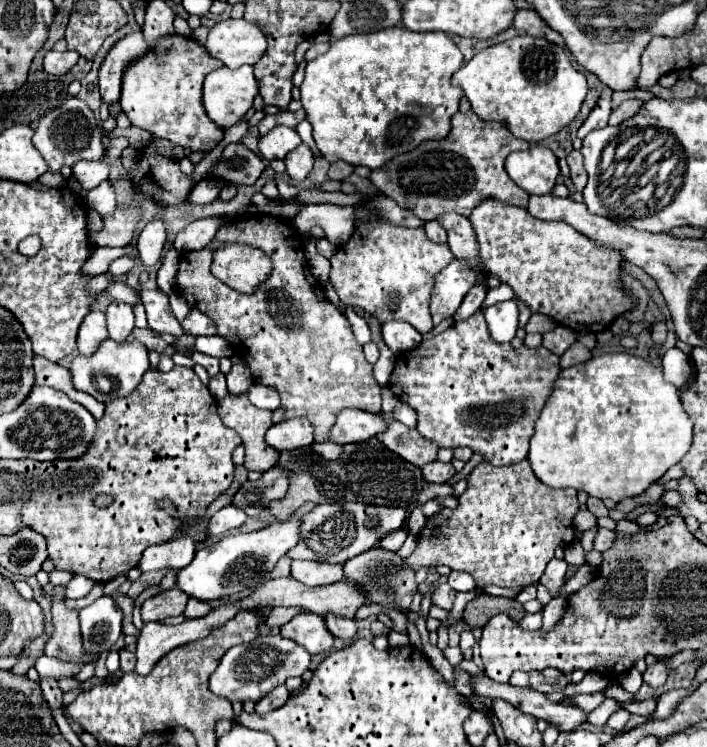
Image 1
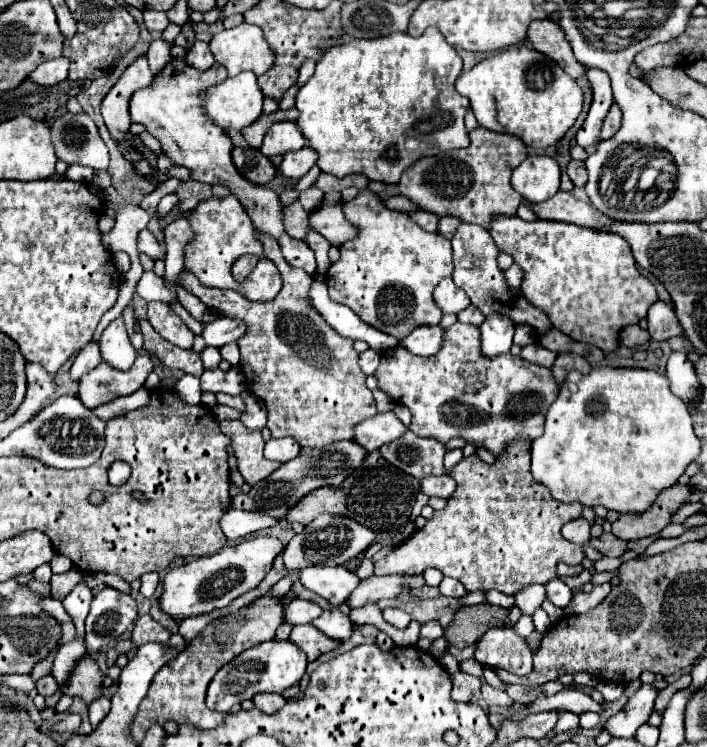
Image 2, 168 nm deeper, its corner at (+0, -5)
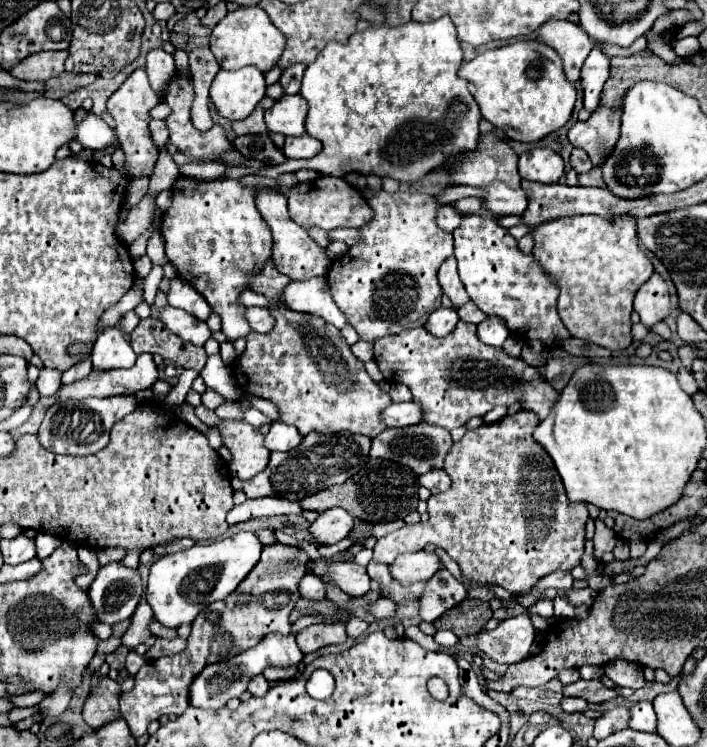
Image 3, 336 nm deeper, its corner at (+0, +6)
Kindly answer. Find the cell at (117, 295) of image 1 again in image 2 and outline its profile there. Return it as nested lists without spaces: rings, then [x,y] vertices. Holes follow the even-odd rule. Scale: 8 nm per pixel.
[[[138,319],[138,325],[144,335],[144,349],[154,353],[162,365],[166,365],[168,369],[180,369],[184,373],[200,377],[200,371],[204,371],[204,365],[198,353],[194,353],[192,349],[180,349],[170,341],[162,339],[148,323],[148,319]]]

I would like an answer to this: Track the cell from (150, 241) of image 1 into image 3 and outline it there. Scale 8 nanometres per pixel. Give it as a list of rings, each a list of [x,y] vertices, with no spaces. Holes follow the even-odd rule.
[[[174,278],[170,284],[170,290],[166,294],[168,304],[174,308],[182,308],[188,314],[196,316],[198,320],[208,320],[212,308],[208,308],[208,302],[186,282],[180,282],[180,278]]]

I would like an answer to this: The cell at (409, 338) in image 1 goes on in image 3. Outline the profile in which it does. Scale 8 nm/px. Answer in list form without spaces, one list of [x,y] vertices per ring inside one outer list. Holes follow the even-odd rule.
[[[438,308],[436,312],[430,314],[426,322],[426,330],[432,332],[434,336],[448,336],[458,324],[458,314],[454,308]]]

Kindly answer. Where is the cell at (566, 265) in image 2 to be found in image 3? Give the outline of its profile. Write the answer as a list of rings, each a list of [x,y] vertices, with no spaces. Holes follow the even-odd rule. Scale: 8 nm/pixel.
[[[628,214],[618,216],[616,220],[606,220],[600,216],[570,216],[544,222],[532,228],[534,234],[534,250],[532,254],[544,266],[544,270],[558,280],[560,298],[558,298],[558,314],[574,338],[582,338],[586,342],[594,342],[608,350],[624,350],[632,344],[630,336],[630,314],[636,290],[652,276],[654,268],[646,252],[638,244],[636,236],[636,220]]]

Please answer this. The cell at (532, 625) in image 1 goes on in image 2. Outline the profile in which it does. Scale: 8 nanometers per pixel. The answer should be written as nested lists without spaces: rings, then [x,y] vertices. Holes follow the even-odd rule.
[[[536,609],[532,617],[534,617],[534,627],[536,627],[536,631],[546,633],[546,631],[550,629],[550,625],[552,625],[552,623],[550,623],[550,617],[548,617],[542,609]]]

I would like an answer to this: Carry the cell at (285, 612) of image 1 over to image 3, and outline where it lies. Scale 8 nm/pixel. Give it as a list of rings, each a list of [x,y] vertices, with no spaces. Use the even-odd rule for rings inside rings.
[[[306,574],[300,580],[300,596],[308,598],[308,600],[324,600],[326,598],[326,586],[318,576]]]

